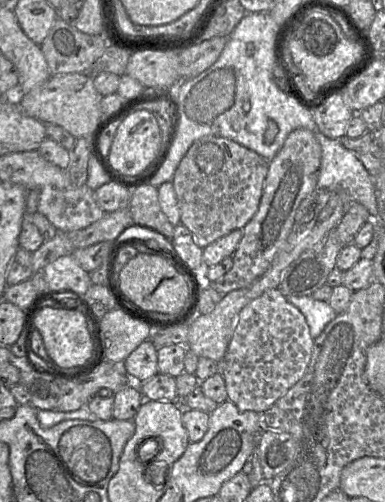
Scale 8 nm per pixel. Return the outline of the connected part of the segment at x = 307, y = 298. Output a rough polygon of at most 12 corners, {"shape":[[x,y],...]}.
{"shape":[[311,295],[285,296],[304,315],[313,339],[337,316]]}

